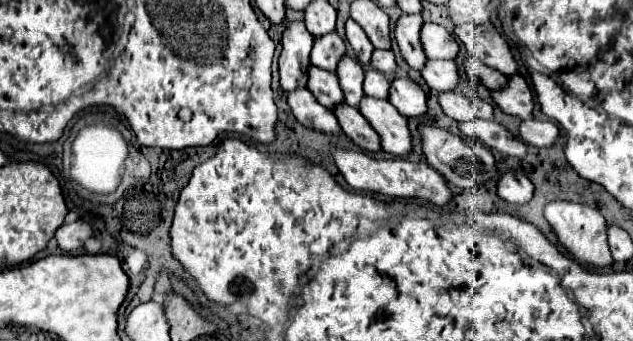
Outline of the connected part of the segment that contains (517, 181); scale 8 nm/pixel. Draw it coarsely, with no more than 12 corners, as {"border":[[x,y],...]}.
{"border":[[504,174],[498,196],[510,204],[528,204],[534,184],[524,174]]}

